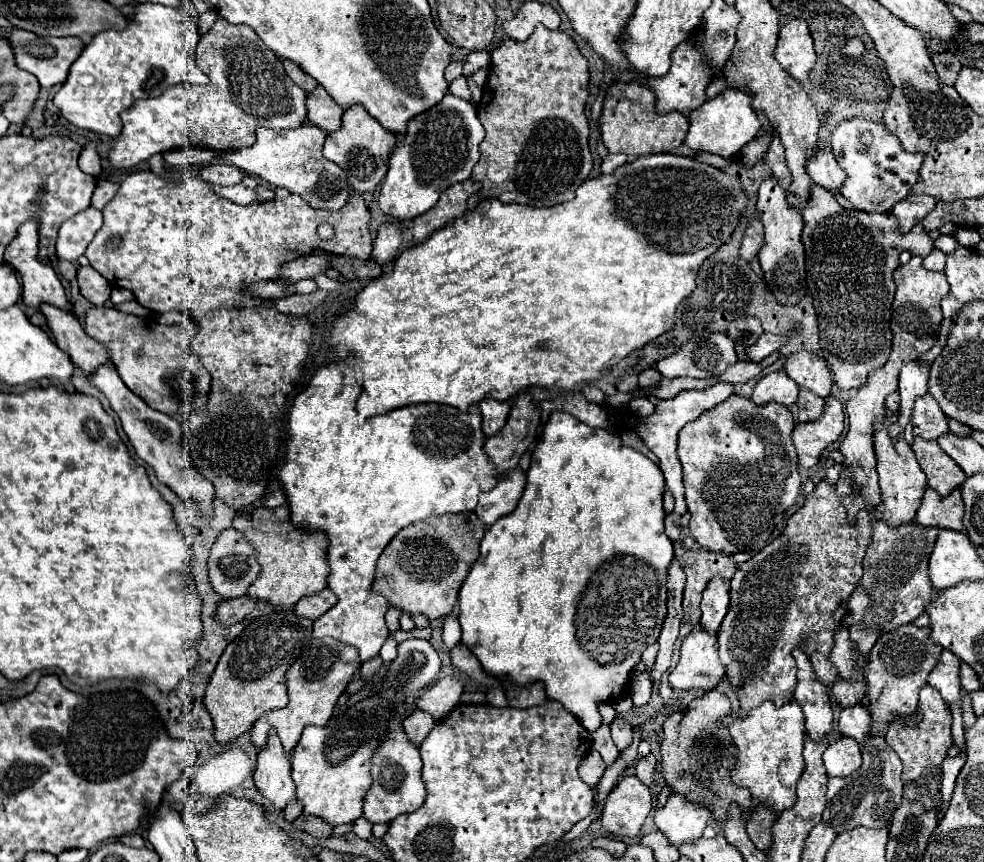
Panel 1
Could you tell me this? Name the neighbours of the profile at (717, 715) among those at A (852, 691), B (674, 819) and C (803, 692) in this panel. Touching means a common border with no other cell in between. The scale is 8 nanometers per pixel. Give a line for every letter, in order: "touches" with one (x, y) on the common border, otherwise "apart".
A: apart
B: touches (695, 804)
C: apart

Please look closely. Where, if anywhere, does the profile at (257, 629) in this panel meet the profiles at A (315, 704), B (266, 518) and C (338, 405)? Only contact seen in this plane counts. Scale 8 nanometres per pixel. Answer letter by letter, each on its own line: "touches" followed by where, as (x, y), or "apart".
A: touches (286, 686)
B: touches (282, 608)
C: touches (312, 629)

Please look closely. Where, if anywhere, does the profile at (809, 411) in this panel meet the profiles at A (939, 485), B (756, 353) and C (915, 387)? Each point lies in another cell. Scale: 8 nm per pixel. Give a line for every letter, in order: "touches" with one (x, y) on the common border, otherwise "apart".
A: apart
B: apart
C: apart

